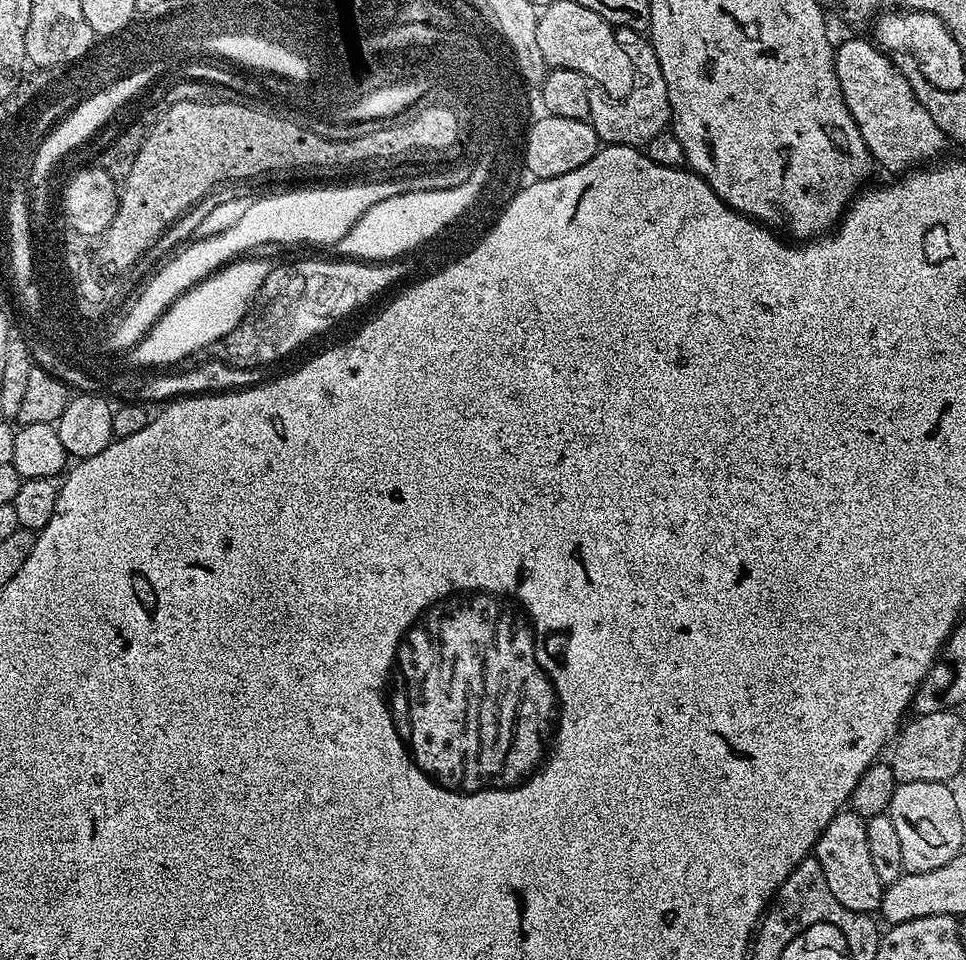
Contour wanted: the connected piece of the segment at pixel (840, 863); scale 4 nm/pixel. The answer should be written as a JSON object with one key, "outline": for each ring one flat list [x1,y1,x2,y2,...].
{"outline":[[842,810,822,830,814,849,816,861,822,866,822,874,826,874,826,883,830,886,830,894,846,906,846,910,851,912,867,912,869,914,879,913,880,903,884,897,885,884,878,878,877,872,870,858,870,846,866,843,866,820,865,817,859,816,858,813,851,810]]}

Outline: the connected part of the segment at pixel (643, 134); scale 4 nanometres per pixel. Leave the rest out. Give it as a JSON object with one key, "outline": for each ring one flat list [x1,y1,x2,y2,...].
{"outline":[[616,28,618,46,626,50,630,62,634,66,634,86,630,94,620,100,605,96,603,91,593,90,590,94,590,114,588,120,596,137,605,145,630,144,647,146,650,138,669,127,672,119,670,98,666,90,666,78,662,78,662,66,658,66,658,54,654,54,651,39,647,35,629,28]]}

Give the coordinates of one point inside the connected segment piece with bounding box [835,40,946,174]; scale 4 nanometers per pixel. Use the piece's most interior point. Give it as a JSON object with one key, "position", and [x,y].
{"position":[900,135]}

